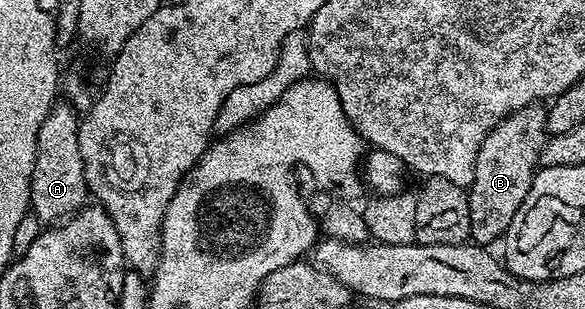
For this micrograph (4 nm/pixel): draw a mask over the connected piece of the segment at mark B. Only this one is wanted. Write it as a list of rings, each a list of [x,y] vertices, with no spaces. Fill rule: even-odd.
[[[531,104],[502,122],[486,134],[474,162],[474,182],[467,188],[470,202],[470,236],[481,246],[492,246],[507,232],[518,206],[530,194],[532,178],[538,171],[540,155],[549,134],[546,126],[547,111],[540,104]]]

